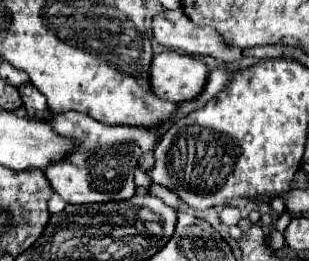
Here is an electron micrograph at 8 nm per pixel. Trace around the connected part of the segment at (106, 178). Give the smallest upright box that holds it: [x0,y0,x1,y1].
[20,83,158,203]

